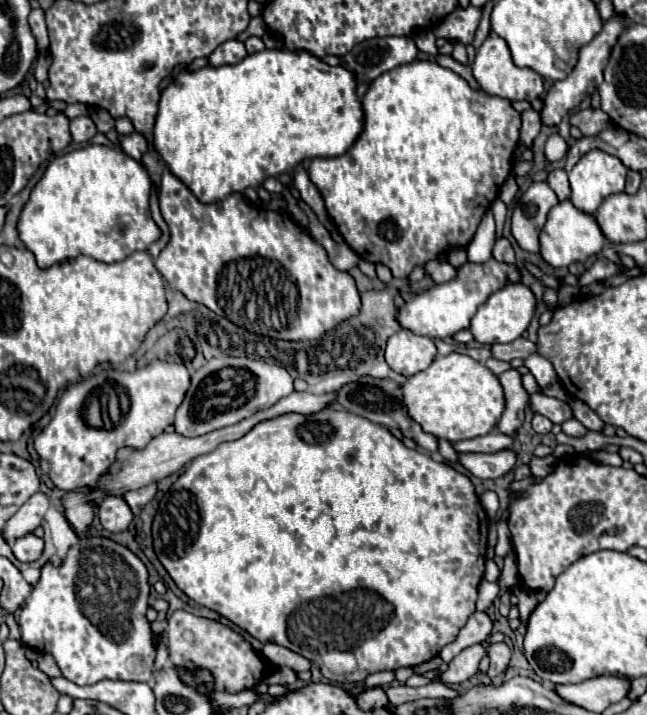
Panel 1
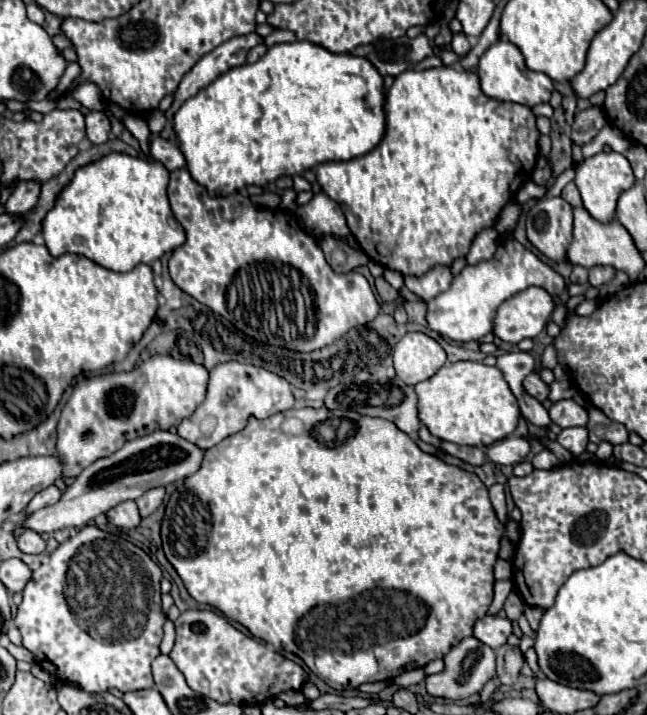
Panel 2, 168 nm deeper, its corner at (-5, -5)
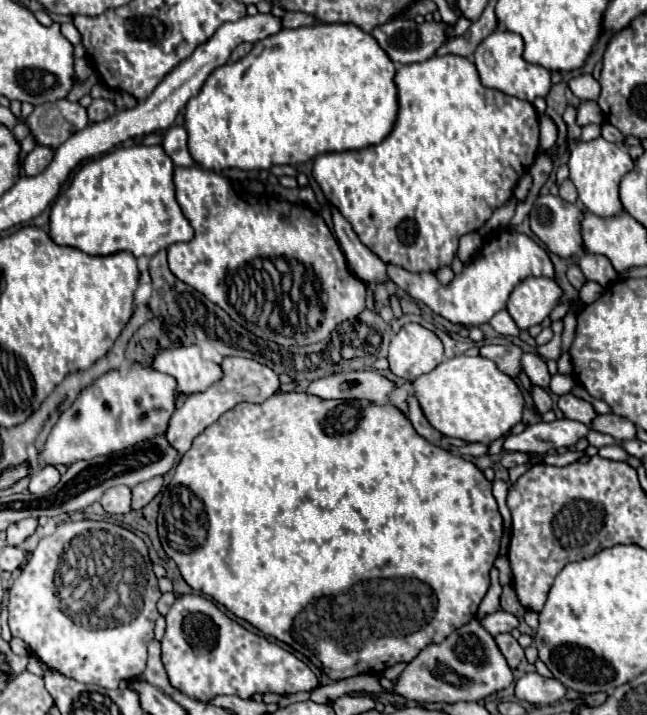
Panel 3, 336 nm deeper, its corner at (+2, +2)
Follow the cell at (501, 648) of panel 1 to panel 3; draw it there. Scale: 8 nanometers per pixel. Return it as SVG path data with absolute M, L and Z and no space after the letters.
M500 633L494 639L496 639L502 655L506 657L508 665L512 665L512 669L516 669L518 663L522 661L522 657L524 657L524 649L518 645L518 641L510 633Z

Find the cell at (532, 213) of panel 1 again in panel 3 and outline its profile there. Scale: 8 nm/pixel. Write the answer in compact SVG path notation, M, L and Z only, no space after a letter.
M540 195L534 201L534 207L530 211L530 227L532 231L548 245L548 249L560 257L574 257L580 255L584 251L584 243L582 243L582 209L578 203L566 203L560 197L554 195Z

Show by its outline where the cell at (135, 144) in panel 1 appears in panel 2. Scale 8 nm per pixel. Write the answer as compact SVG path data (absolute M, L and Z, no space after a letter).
M159 136L151 138L149 142L149 156L157 162L161 162L167 170L179 170L179 168L185 168L185 160L183 160L183 154L179 152L179 148Z

